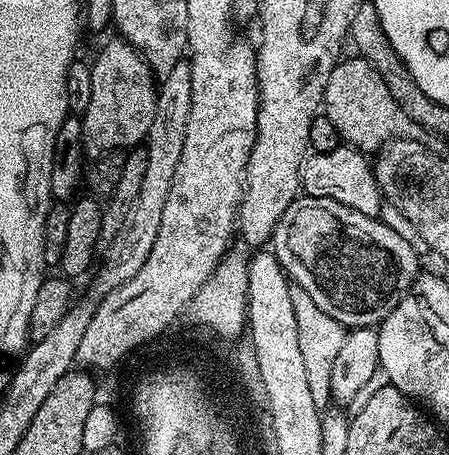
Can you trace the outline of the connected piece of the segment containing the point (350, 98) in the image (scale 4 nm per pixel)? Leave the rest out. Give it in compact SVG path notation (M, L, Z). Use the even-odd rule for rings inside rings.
M363 57L355 58L349 63L337 62L324 86L322 109L341 140L358 151L375 153L389 139L420 139L421 128L413 123L411 117L388 94L387 86L376 68Z

